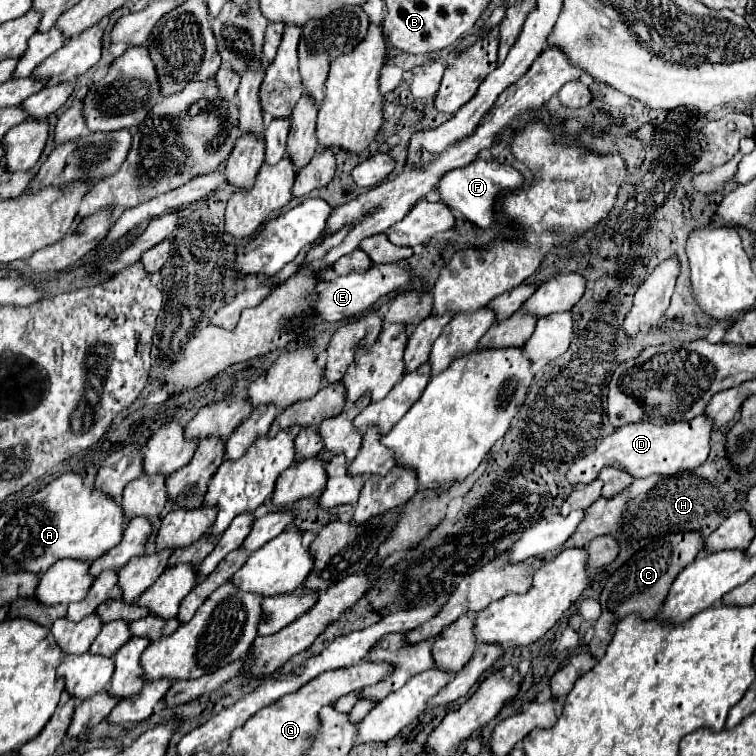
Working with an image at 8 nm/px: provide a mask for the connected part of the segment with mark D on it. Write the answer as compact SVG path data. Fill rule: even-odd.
M699 415L691 421L679 421L669 425L653 425L647 421L637 421L615 429L615 433L607 435L595 451L577 459L569 467L567 479L569 483L591 483L593 479L597 479L599 471L605 465L619 467L631 473L633 477L649 477L653 473L673 475L679 471L695 469L703 465L705 459L709 457L711 433L713 433L713 419L707 419L707 415Z

